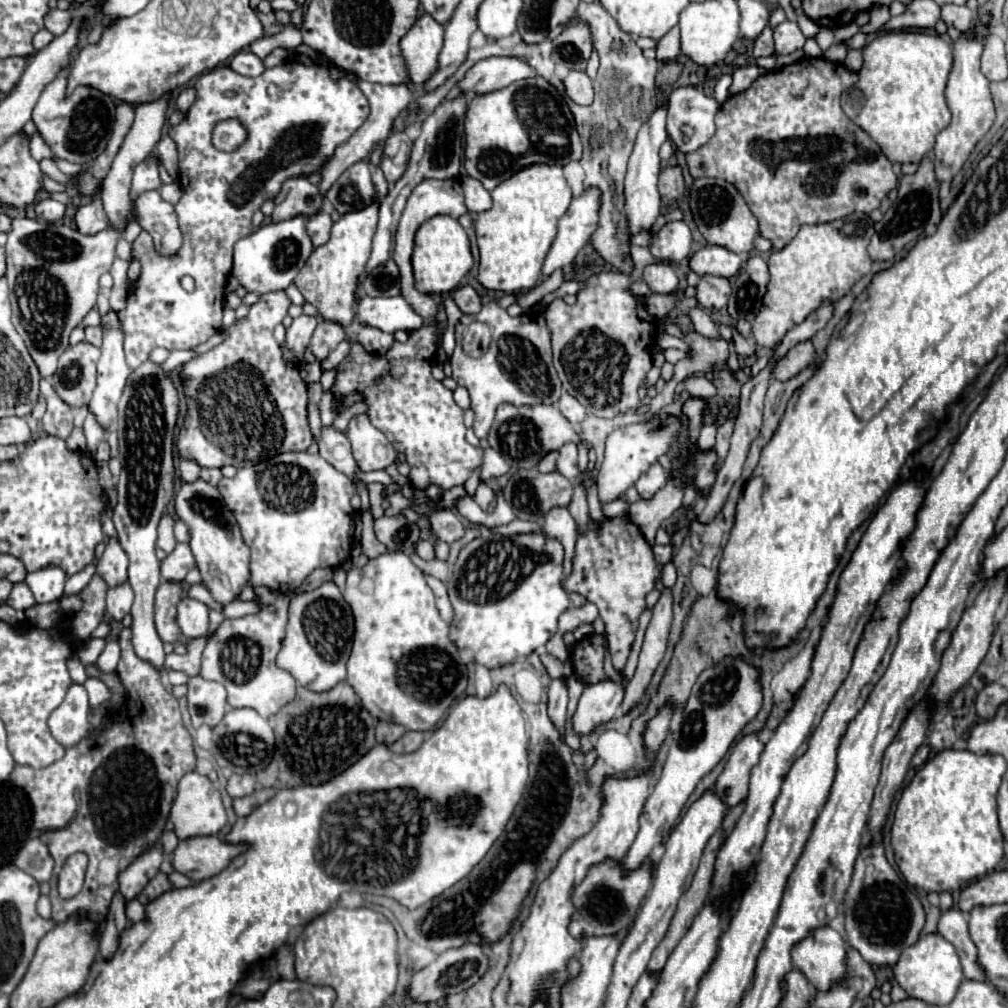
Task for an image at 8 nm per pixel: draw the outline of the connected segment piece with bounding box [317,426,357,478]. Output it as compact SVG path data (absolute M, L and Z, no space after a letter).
M323 426L321 428L321 436L317 440L319 444L319 454L333 464L337 470L345 472L349 478L355 478L355 458L351 454L351 444L349 438L335 430L333 426Z

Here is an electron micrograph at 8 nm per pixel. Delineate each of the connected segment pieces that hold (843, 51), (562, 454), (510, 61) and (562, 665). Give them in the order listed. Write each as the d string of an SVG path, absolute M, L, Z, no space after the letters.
M835 44L835 46L831 46L823 56L825 56L827 60L833 60L833 62L843 62L845 56L847 56L847 48L845 48L845 44Z
M565 444L559 448L557 470L569 480L575 480L581 474L581 470L577 468L577 446L575 444Z
M511 56L487 58L477 62L465 78L457 84L461 92L493 92L497 88L505 88L517 80L525 80L533 76L533 68L521 60Z
M543 652L543 654L541 654L541 662L545 664L545 668L547 668L547 674L549 674L551 678L569 678L569 676L573 674L571 660L565 660L565 662L561 662L561 660L557 660L555 656L551 656L551 654Z

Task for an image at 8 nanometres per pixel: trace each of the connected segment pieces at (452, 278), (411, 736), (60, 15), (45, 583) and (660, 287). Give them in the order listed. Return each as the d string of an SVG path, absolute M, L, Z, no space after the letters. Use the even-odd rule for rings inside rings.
M433 216L423 222L415 234L415 248L411 256L415 288L421 294L445 294L459 286L463 276L473 266L473 256L469 248L469 238L463 226L451 216Z
M405 732L395 744L391 744L393 752L413 752L425 740L425 732Z
M53 8L47 12L45 16L45 28L55 34L55 36L61 36L69 26L71 26L71 12L69 10L59 10L59 8Z
M43 568L37 572L29 572L25 582L31 588L37 604L49 604L63 596L65 572L61 572L61 568Z
M649 264L643 270L643 280L655 294L671 294L677 290L677 274L669 264Z

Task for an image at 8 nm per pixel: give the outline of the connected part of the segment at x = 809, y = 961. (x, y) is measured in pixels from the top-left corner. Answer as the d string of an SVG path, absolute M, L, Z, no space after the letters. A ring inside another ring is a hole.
M821 926L793 946L791 958L817 990L829 990L835 980L845 978L845 950L845 938L833 928Z

